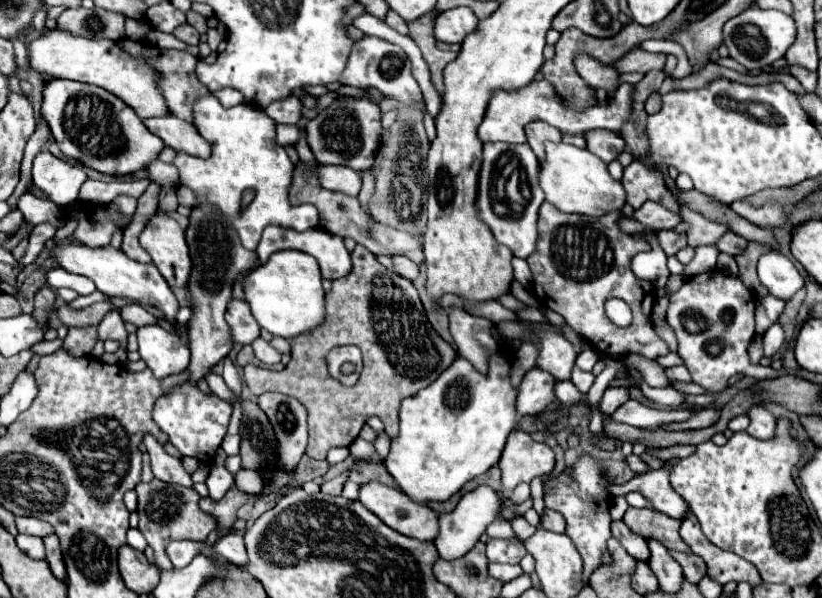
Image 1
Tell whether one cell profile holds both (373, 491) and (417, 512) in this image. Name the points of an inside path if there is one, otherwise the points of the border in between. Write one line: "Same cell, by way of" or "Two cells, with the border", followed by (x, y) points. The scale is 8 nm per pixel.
Same cell, by way of (394, 501)

